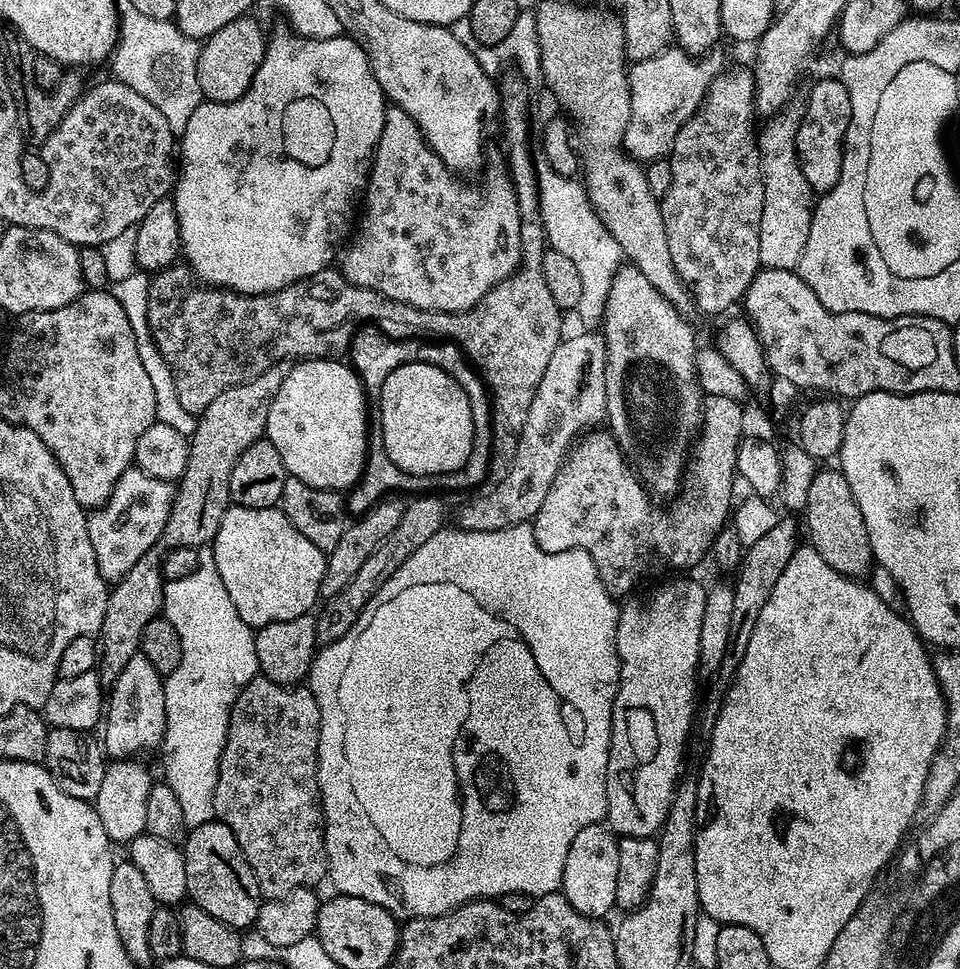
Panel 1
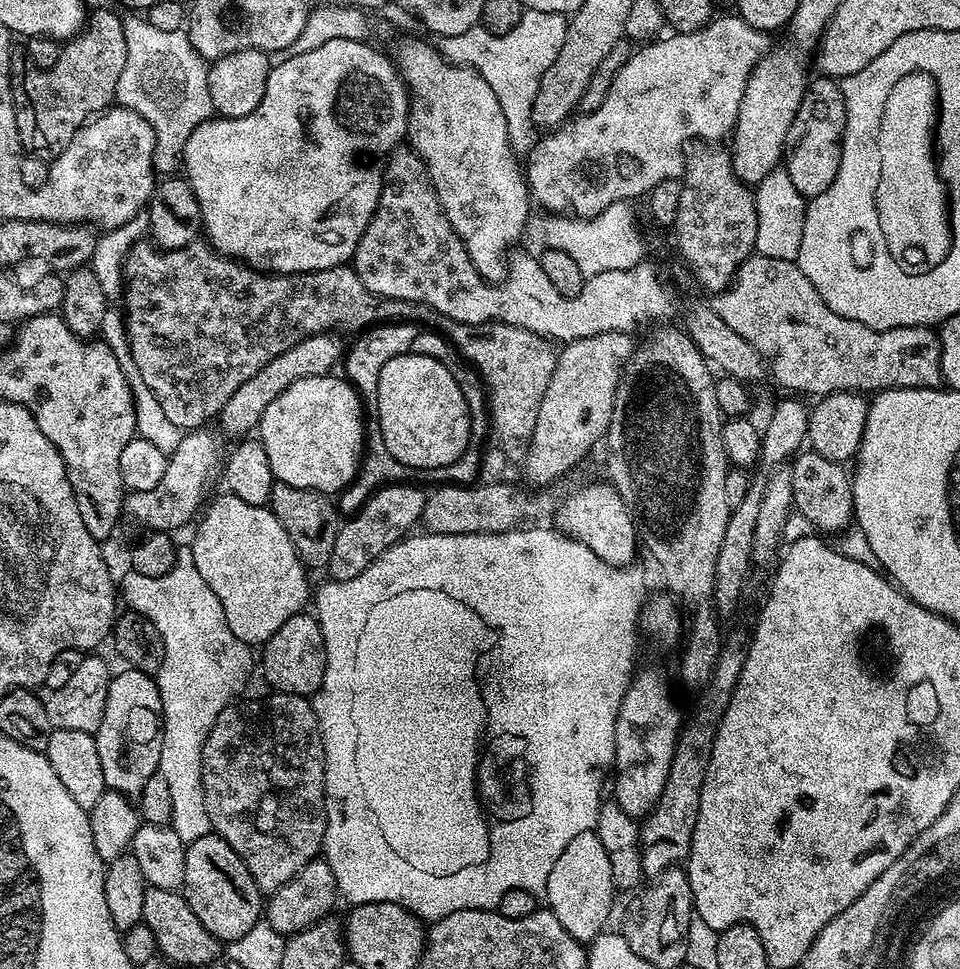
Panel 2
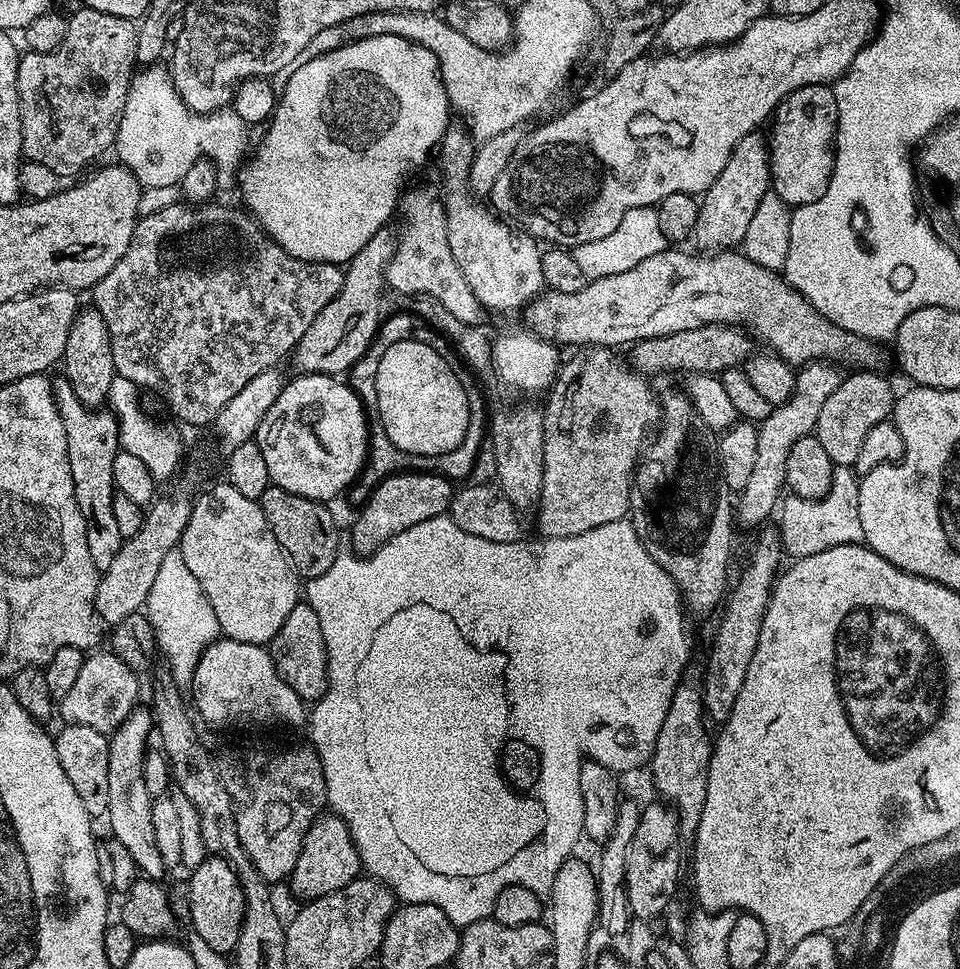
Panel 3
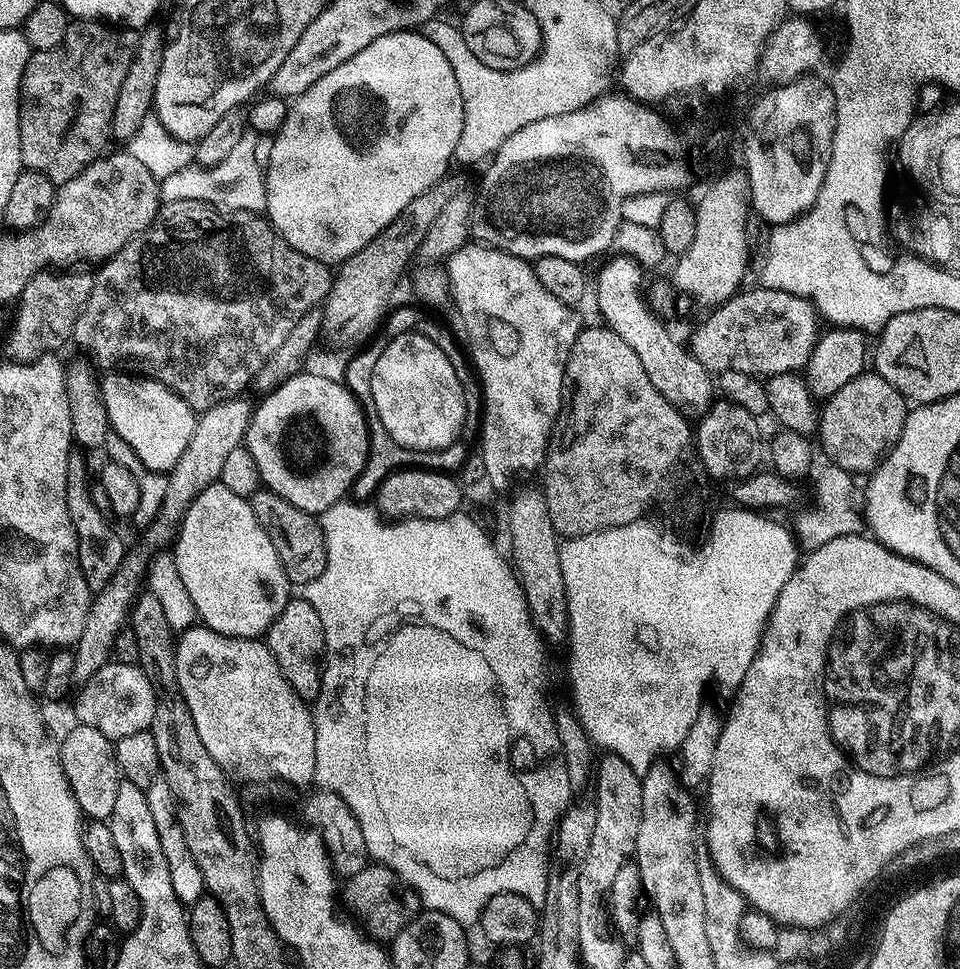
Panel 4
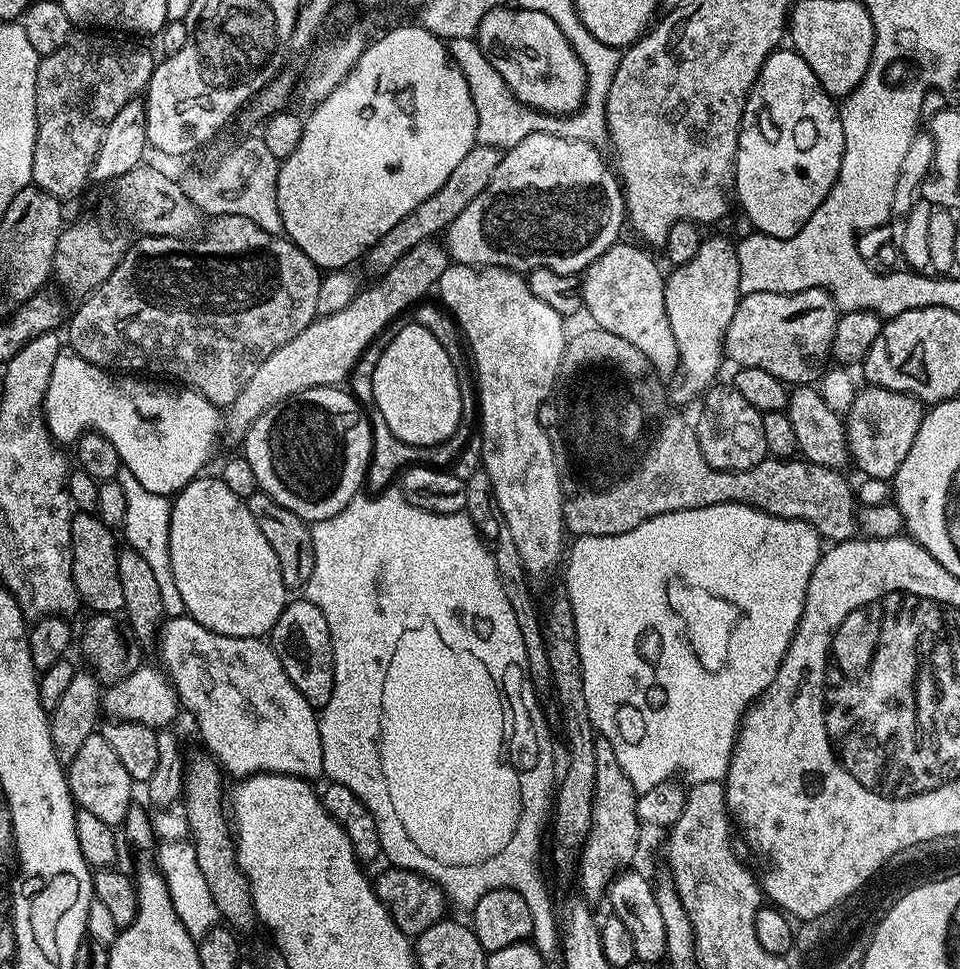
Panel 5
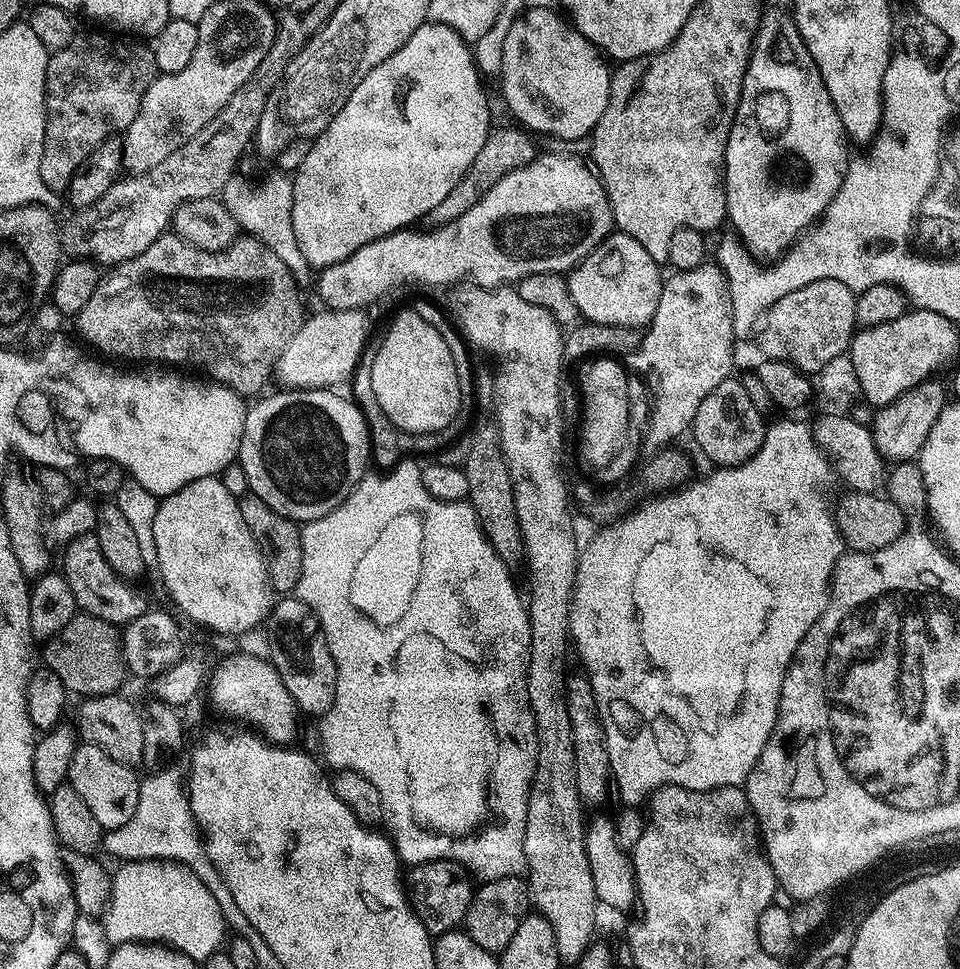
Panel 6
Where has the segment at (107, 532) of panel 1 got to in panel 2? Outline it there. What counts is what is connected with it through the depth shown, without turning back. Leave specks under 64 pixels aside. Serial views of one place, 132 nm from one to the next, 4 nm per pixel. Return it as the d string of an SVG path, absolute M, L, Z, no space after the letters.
M212 426L197 428L185 434L178 450L174 450L168 457L166 474L162 474L162 482L158 482L154 490L127 493L127 519L129 516L130 519L137 520L148 532L169 534L176 534L179 528L186 527L188 523L191 525L205 503L204 495L212 484L212 475L215 472L217 475L221 471L226 459L226 447L224 448L223 442L225 443L221 433Z

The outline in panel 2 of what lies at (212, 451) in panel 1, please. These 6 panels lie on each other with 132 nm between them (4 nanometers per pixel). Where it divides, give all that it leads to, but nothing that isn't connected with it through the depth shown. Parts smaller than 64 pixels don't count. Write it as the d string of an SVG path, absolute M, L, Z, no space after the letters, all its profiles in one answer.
M335 335L311 336L290 346L290 350L278 354L278 358L274 358L274 362L266 362L266 366L262 366L262 370L258 370L258 374L254 374L254 378L242 382L242 386L238 386L238 390L234 390L234 394L230 394L230 402L226 402L226 406L222 406L218 417L219 431L225 437L247 437L248 428L255 429L259 425L266 406L270 406L270 402L274 402L274 398L278 398L278 394L282 394L282 390L286 390L286 386L290 386L295 380L302 378L329 375L335 369L332 367L335 364L337 367L342 360L342 344L340 348L339 342L332 336Z

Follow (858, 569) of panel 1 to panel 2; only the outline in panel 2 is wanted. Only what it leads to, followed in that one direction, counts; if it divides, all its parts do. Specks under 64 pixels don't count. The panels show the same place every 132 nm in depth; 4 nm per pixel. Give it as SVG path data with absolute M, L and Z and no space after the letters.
M811 450L801 451L792 461L793 507L816 529L824 532L845 531L853 519L851 475L839 461L822 457Z

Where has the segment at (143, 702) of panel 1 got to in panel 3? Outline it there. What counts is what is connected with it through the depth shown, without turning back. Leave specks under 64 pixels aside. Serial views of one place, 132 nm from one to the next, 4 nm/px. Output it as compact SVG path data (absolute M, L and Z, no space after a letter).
M137 706L122 722L122 726L111 733L108 749L110 750L110 806L106 823L112 827L111 835L126 850L130 850L130 858L134 858L137 869L147 879L159 881L160 875L166 872L162 862L162 854L158 854L158 842L154 842L154 821L150 818L154 797L146 790L146 782L142 779L142 762L144 753L149 751L148 735L154 732L154 716L147 707Z

